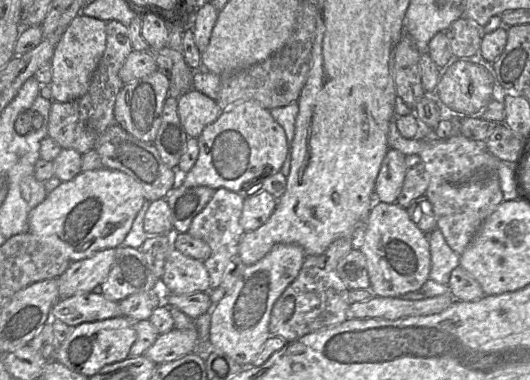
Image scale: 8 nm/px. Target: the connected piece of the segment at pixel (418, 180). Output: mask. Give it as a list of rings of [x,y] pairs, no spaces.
[[[405,155],[406,176],[396,203],[407,209],[418,197],[425,195],[429,174],[419,155]]]

